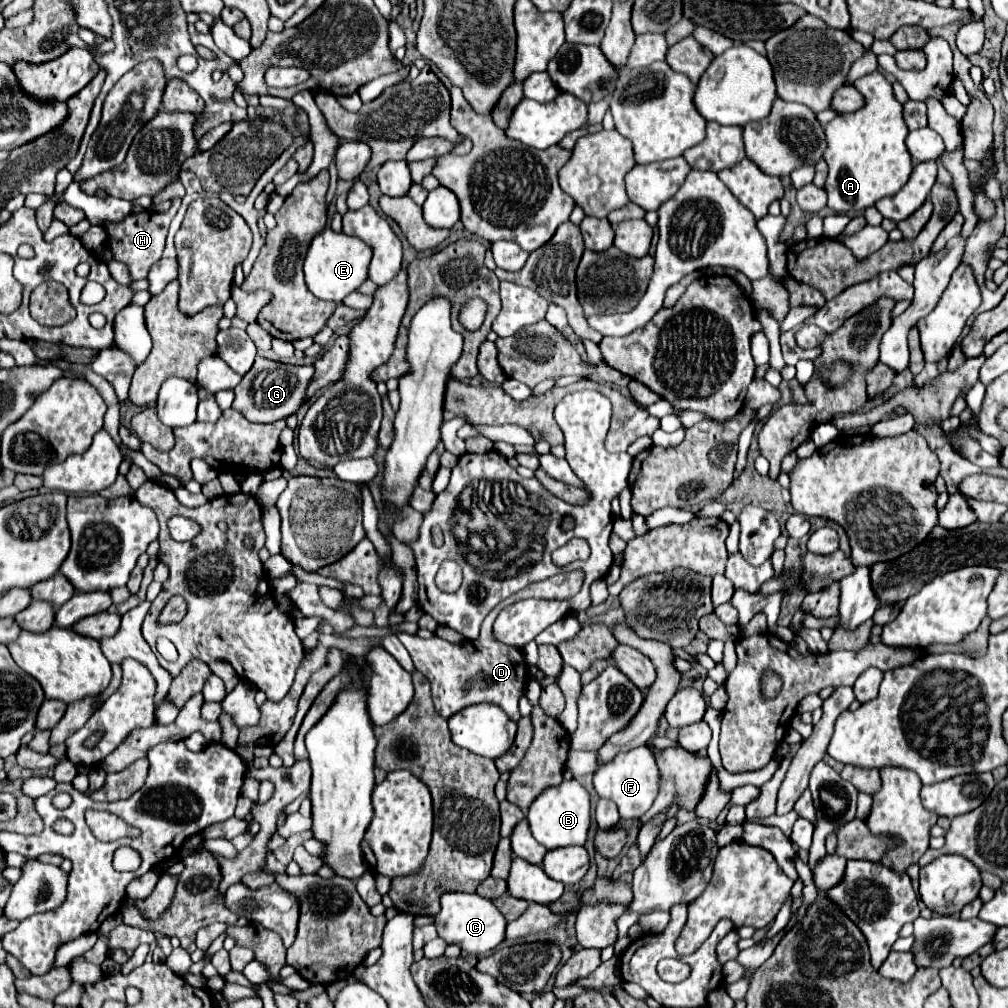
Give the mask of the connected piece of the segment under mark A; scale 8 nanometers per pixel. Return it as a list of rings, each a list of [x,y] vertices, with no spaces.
[[[871,72],[853,82],[855,88],[865,96],[865,106],[853,114],[839,114],[825,126],[827,150],[825,162],[829,176],[825,192],[829,196],[827,206],[833,212],[861,212],[875,206],[885,196],[897,194],[913,172],[913,160],[905,146],[909,128],[903,120],[903,106],[897,102],[891,84],[881,72]]]

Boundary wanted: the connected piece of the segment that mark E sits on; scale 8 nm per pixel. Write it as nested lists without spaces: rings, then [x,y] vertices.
[[[325,228],[317,238],[313,238],[303,270],[305,284],[313,296],[331,302],[343,302],[343,298],[355,292],[369,278],[371,264],[371,248],[365,246],[359,238],[351,238],[345,234],[337,234],[331,228]]]

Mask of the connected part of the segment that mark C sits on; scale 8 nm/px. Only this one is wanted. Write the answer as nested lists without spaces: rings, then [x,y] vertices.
[[[449,892],[441,896],[441,912],[435,916],[435,926],[447,944],[457,944],[469,954],[487,954],[505,940],[507,920],[497,910],[497,906],[491,904],[491,900],[481,898],[479,894]]]

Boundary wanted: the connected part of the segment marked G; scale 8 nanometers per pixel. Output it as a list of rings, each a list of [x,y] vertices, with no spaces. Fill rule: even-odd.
[[[257,356],[253,368],[233,388],[233,408],[241,412],[249,422],[275,422],[289,414],[295,414],[303,404],[307,382],[313,376],[313,366],[289,366]]]

